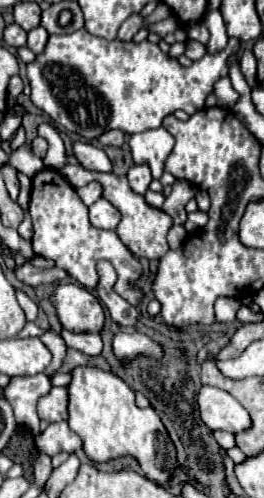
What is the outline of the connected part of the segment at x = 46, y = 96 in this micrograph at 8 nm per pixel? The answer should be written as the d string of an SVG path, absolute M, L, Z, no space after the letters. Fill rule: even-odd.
M85 28L67 36L53 34L45 52L27 64L31 102L59 126L89 140L113 128L127 134L159 128L161 120L175 110L195 114L205 108L205 98L213 92L217 80L229 74L227 59L238 48L239 40L230 37L221 52L205 54L187 68L147 40L139 44L109 42L89 34Z

